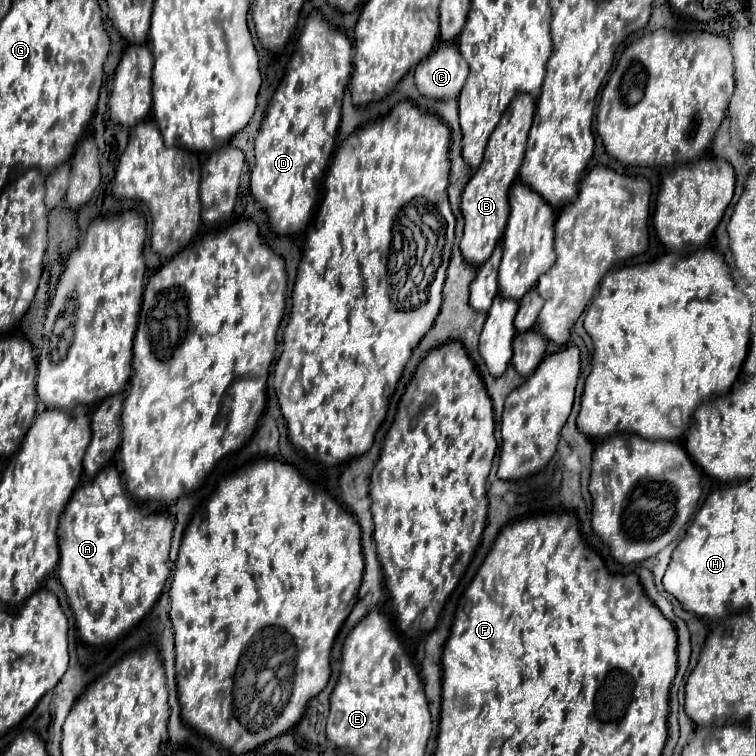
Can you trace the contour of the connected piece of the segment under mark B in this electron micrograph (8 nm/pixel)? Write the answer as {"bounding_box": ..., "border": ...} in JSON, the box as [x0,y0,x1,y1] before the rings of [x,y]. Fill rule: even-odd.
{"bounding_box":[460,95,534,265],"border":[[[518,95],[514,103],[510,103],[508,111],[504,111],[498,127],[490,135],[484,159],[480,169],[468,181],[468,187],[462,195],[462,215],[464,215],[464,237],[460,243],[462,257],[470,265],[482,265],[490,259],[496,243],[502,239],[510,205],[508,205],[508,191],[516,181],[516,171],[524,159],[528,131],[534,117],[534,101],[530,95]]]}

